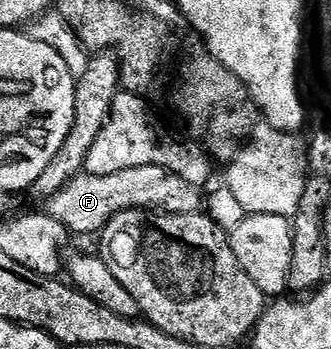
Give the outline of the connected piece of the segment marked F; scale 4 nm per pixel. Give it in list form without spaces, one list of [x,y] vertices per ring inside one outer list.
[[[136,165],[107,175],[83,173],[68,181],[68,185],[61,187],[44,203],[45,214],[62,222],[74,237],[97,236],[116,213],[124,211],[164,209],[168,215],[197,215],[203,207],[204,195],[199,187],[188,185],[188,181],[160,165]]]

